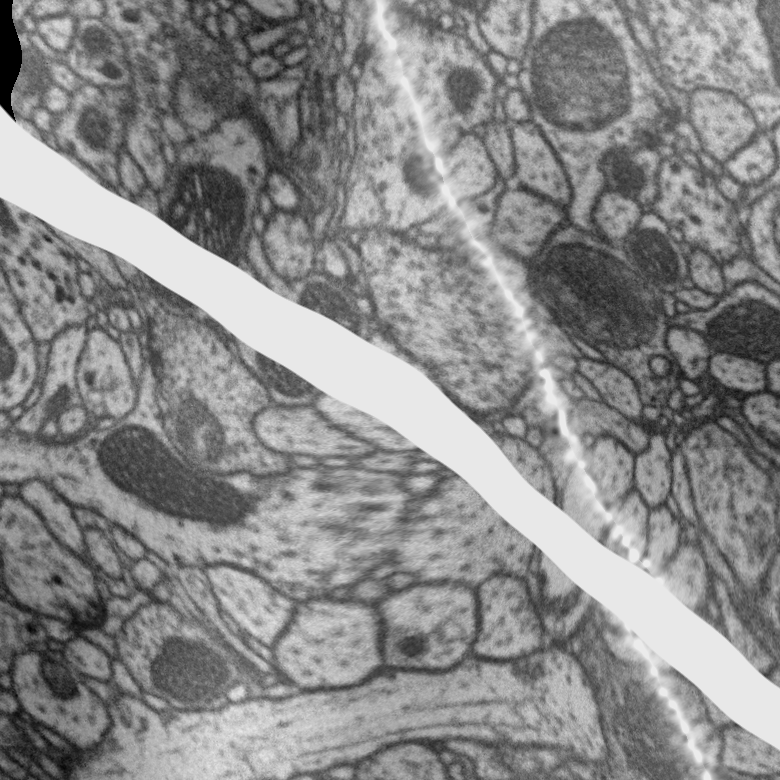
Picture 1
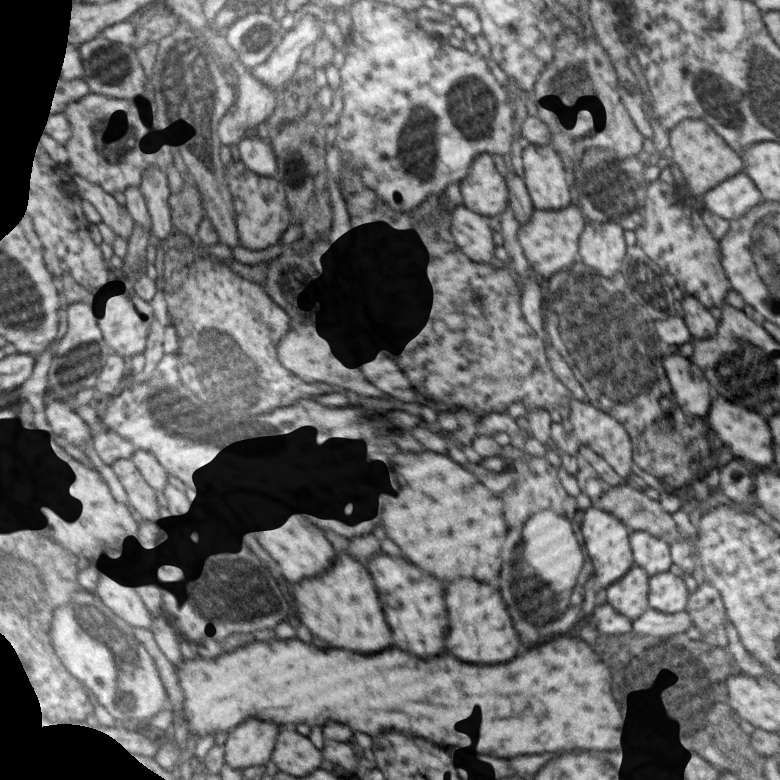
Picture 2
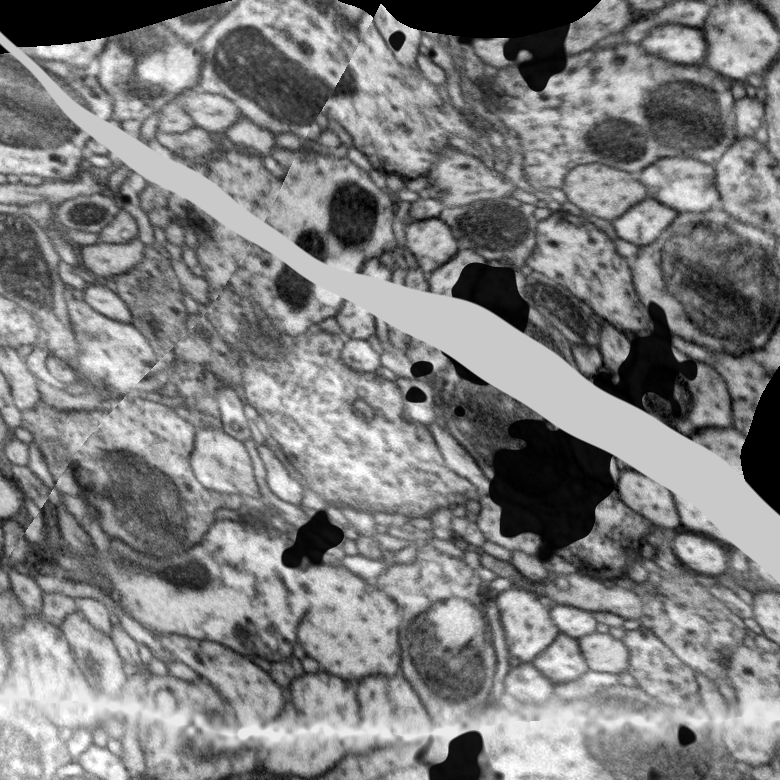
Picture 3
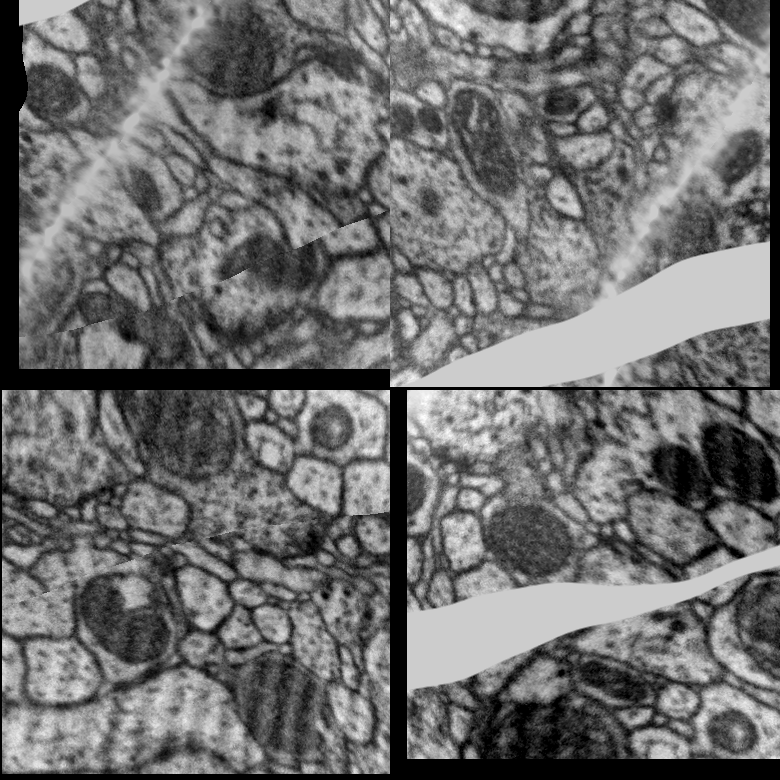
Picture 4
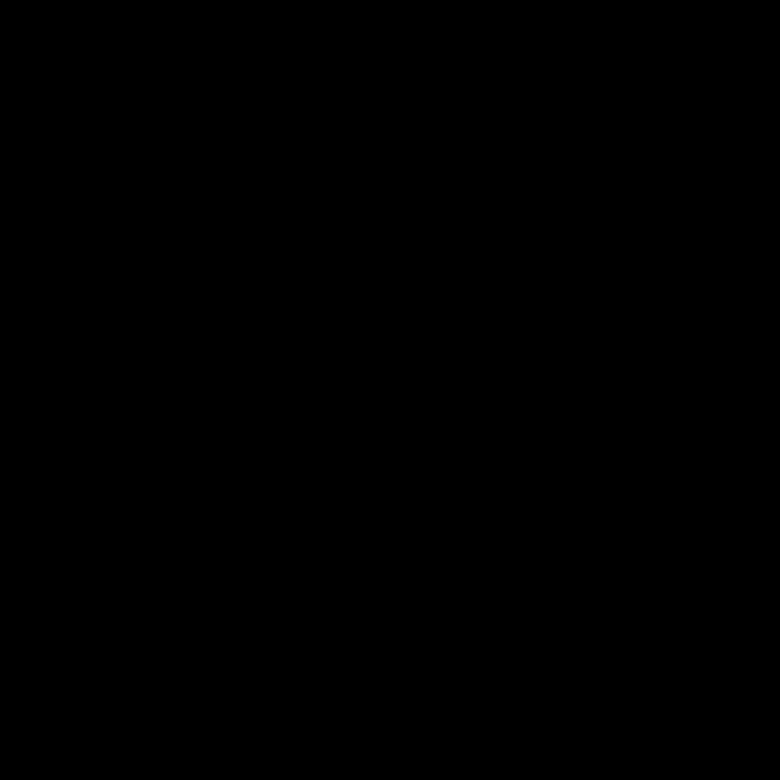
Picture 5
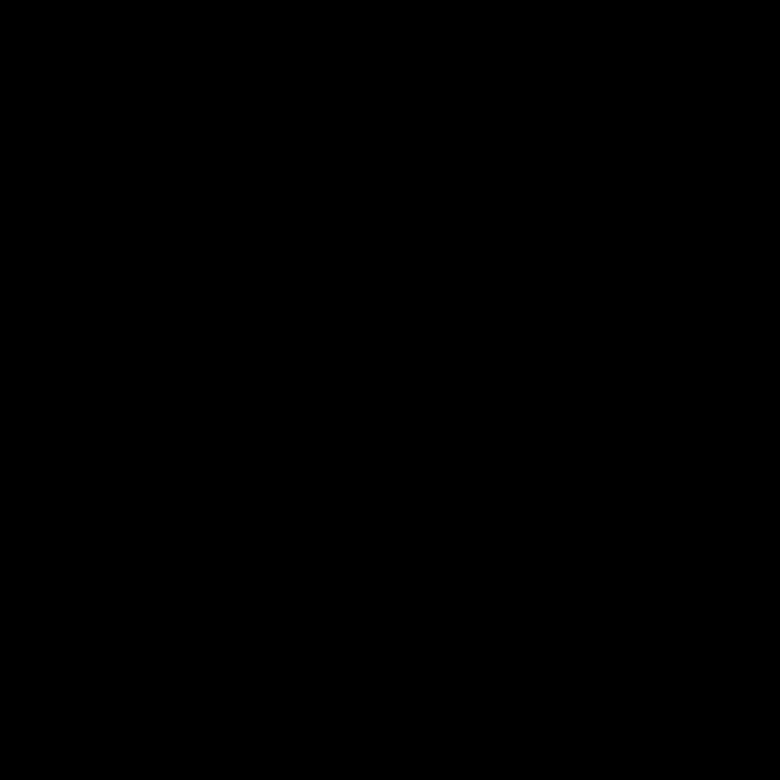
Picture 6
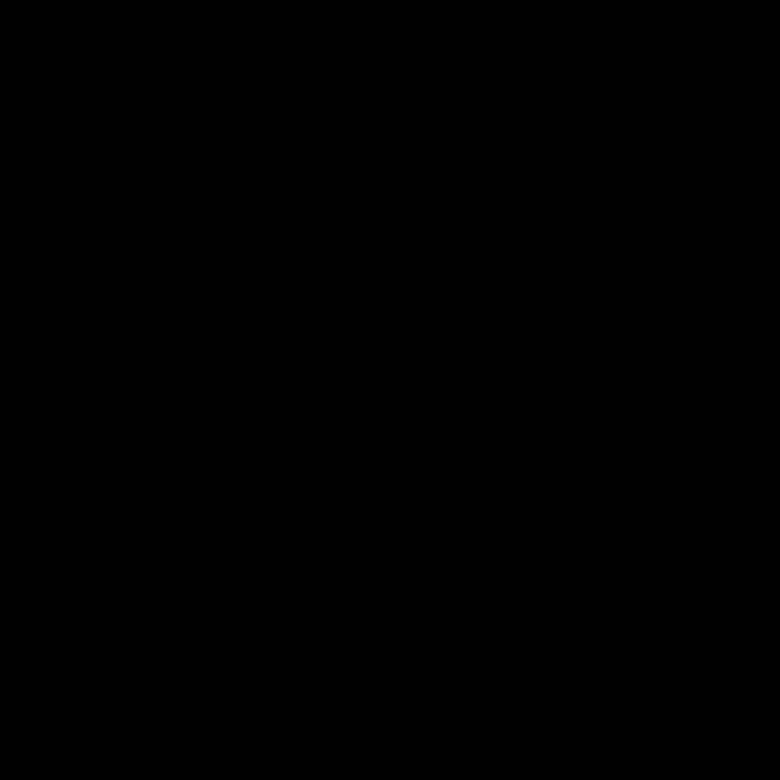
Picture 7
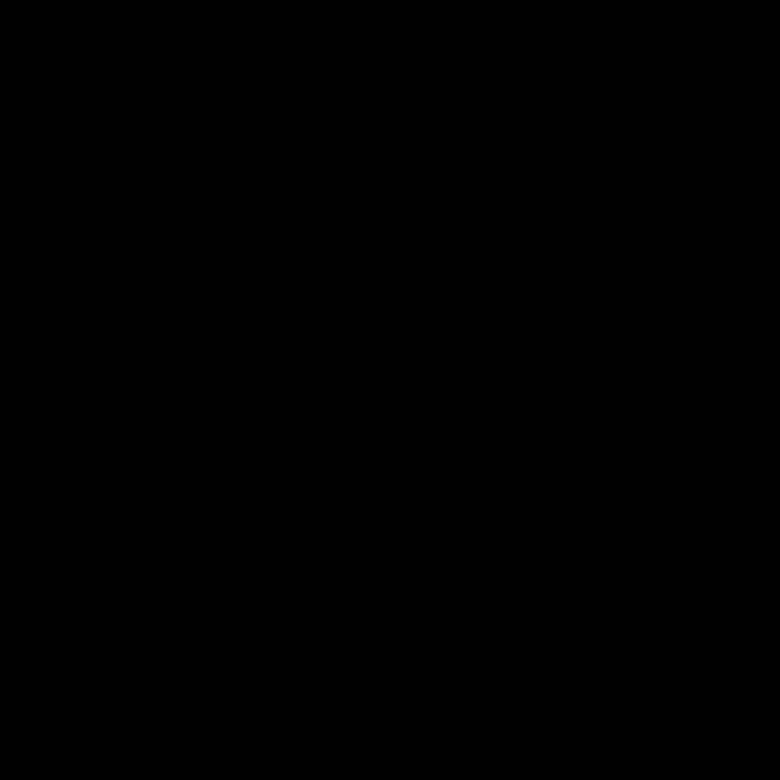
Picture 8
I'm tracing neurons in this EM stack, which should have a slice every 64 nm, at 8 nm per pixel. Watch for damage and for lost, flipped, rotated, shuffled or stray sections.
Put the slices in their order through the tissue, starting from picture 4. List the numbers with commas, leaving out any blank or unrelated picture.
4, 3, 2, 1

